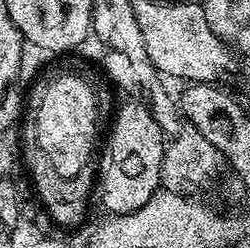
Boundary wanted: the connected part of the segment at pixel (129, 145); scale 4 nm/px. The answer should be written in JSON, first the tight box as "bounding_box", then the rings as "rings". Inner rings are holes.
{"bounding_box":[96,102,167,215],"rings":[[[145,102],[126,103],[115,110],[112,122],[108,127],[108,134],[104,139],[104,146],[97,160],[96,199],[102,202],[102,207],[110,215],[127,215],[144,205],[163,186],[162,162],[166,152],[167,140],[160,125],[156,125],[156,117],[152,117],[149,106]]]}

